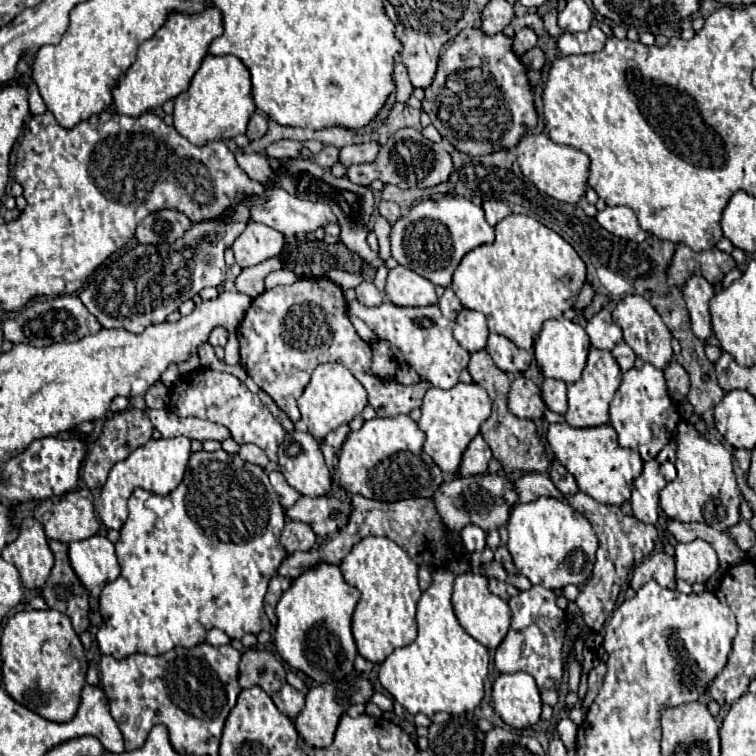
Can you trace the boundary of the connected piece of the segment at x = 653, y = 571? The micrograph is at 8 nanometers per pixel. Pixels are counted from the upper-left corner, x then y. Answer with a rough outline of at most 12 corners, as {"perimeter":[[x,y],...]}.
{"perimeter":[[652,553],[633,572],[630,587],[638,591],[656,579],[674,589],[674,557]]}

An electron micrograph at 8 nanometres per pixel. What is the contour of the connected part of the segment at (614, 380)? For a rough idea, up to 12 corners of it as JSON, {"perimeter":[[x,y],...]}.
{"perimeter":[[592,347],[582,377],[568,385],[566,423],[608,423],[620,385],[612,353]]}

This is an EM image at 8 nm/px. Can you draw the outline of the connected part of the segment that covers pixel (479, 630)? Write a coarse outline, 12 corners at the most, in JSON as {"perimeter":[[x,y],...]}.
{"perimeter":[[456,575],[452,605],[460,625],[490,651],[512,615],[488,579]]}

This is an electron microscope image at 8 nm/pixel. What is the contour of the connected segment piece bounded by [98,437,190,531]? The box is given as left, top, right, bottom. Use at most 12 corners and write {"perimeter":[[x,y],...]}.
{"perimeter":[[150,439],[116,463],[98,515],[108,529],[128,517],[142,487],[172,493],[186,471],[190,439]]}

